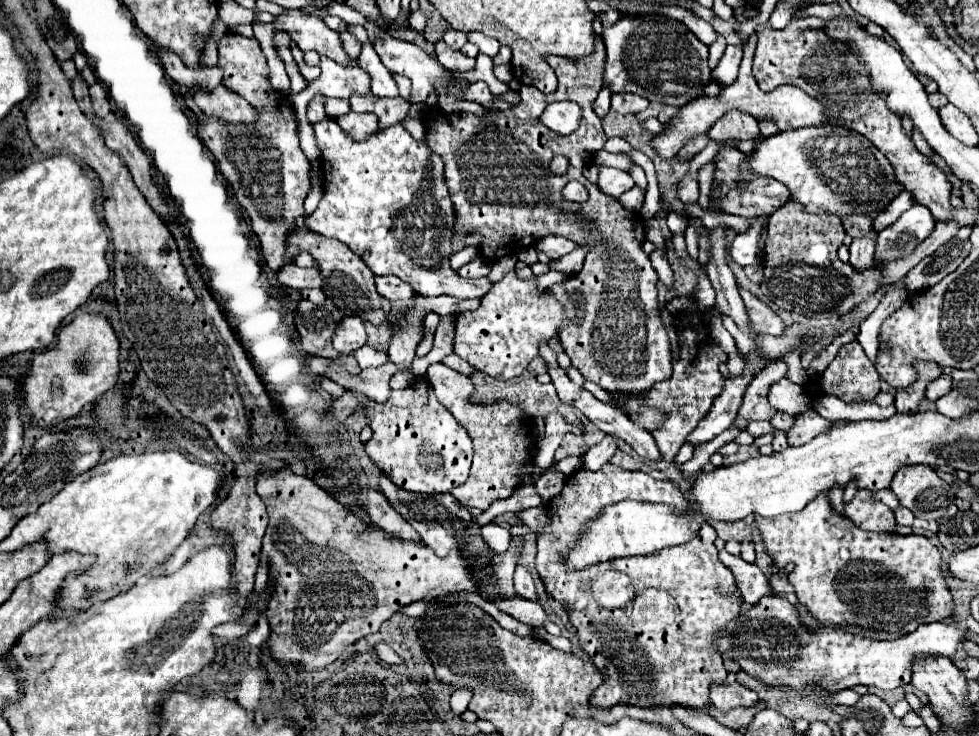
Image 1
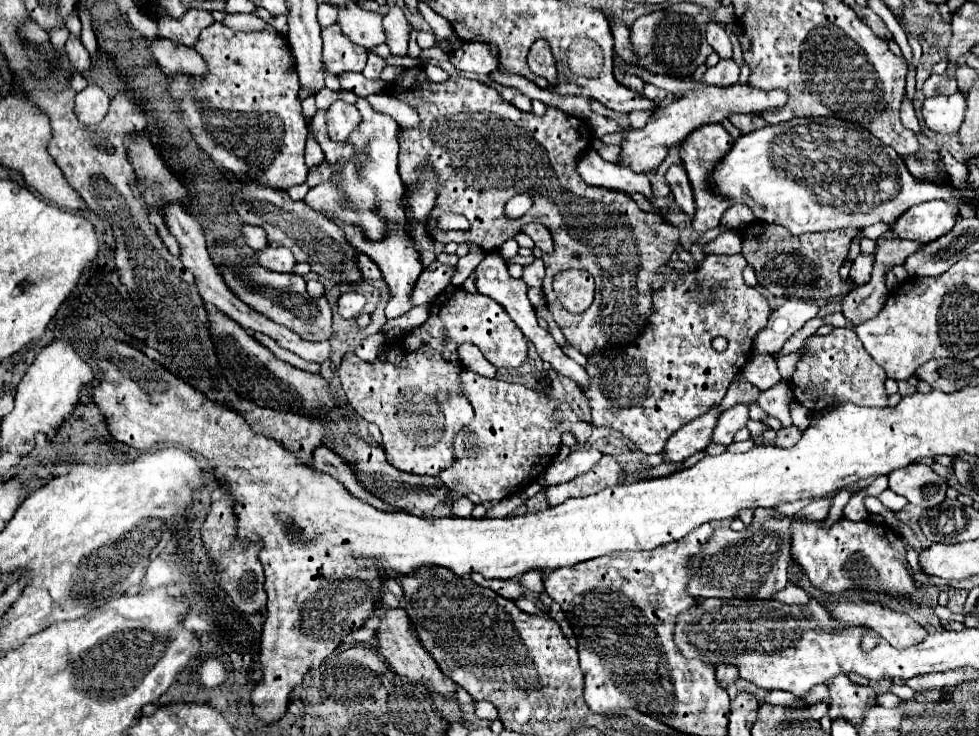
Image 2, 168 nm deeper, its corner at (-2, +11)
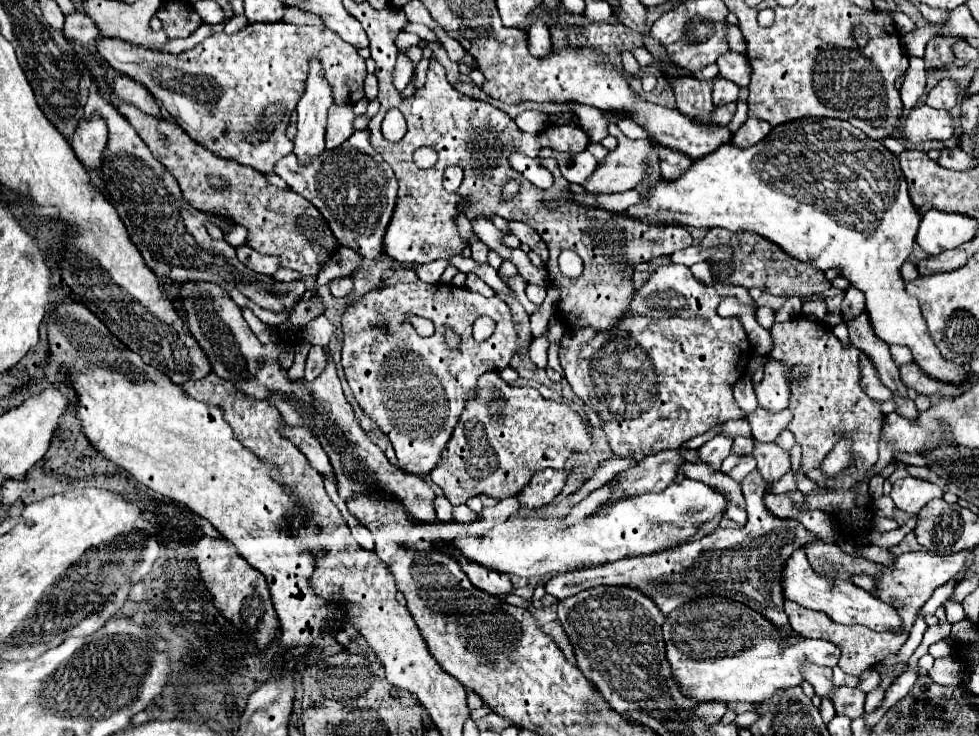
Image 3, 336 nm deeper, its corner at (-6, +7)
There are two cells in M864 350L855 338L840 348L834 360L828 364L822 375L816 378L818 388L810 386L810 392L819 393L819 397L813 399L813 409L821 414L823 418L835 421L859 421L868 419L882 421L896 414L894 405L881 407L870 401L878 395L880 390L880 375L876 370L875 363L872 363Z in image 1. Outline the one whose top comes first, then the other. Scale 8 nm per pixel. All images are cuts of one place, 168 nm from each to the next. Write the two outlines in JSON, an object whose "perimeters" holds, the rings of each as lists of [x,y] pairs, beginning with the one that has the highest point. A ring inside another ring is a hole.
{"perimeters":[[[[857,338],[851,340],[849,344],[844,345],[843,348],[840,348],[834,360],[828,364],[822,375],[816,378],[818,388],[814,389],[812,385],[809,388],[810,392],[817,392],[819,395],[838,396],[844,403],[870,402],[881,392],[881,378],[876,370],[875,363],[872,363],[864,353]]],[[[828,394],[814,396],[813,409],[833,422],[856,422],[859,419],[882,421],[894,416],[897,411],[894,405],[881,407],[871,402],[844,403],[838,396]]]]}

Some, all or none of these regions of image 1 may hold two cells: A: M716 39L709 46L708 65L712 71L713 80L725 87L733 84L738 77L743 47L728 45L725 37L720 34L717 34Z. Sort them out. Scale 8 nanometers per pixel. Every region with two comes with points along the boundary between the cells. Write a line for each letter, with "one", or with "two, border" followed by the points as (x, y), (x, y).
A: two, border (728, 45), (719, 58), (713, 71)

